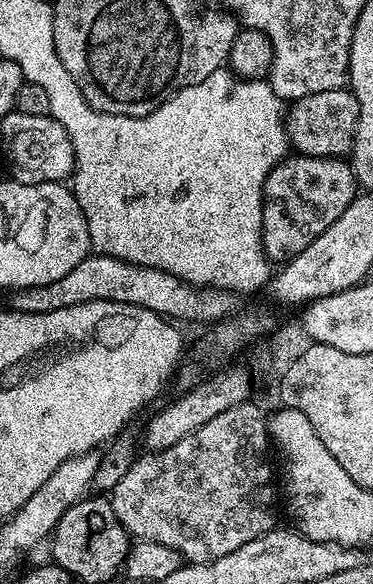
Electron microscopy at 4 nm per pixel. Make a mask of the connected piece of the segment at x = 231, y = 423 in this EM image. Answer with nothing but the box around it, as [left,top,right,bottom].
[109,403,277,565]

